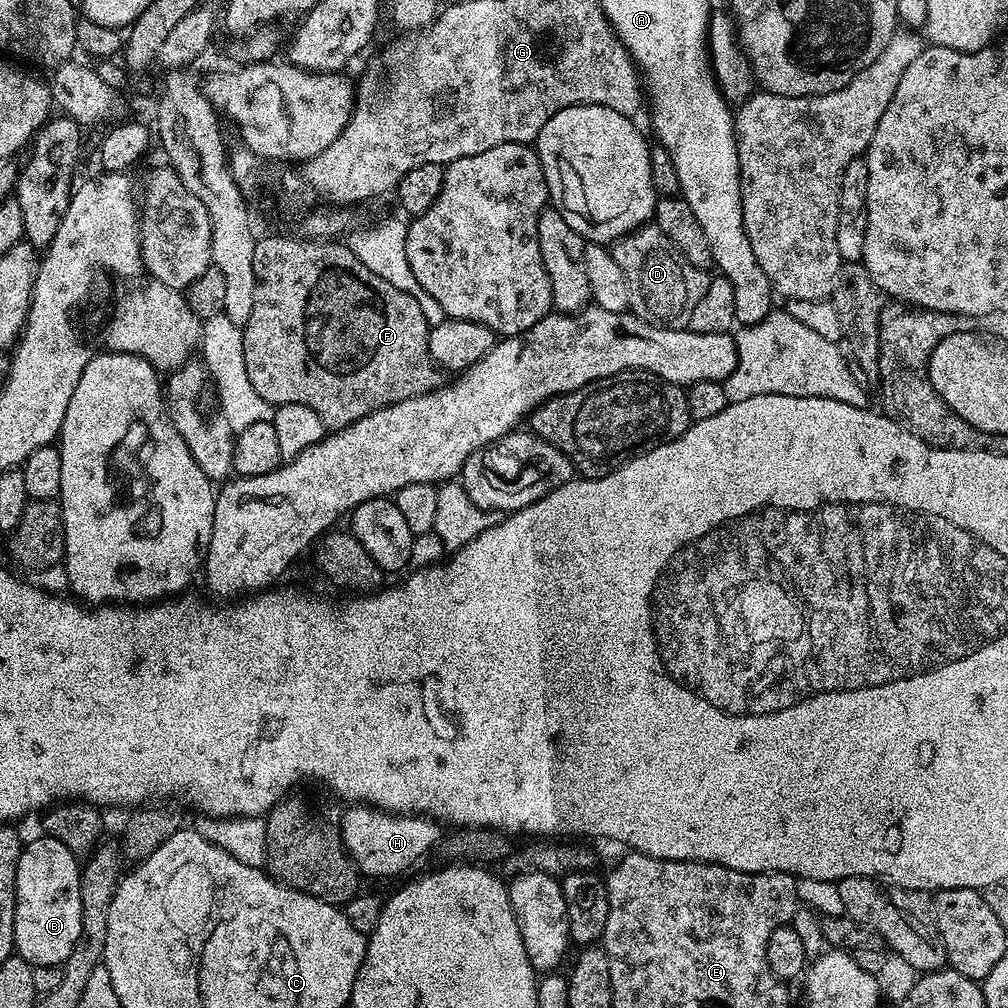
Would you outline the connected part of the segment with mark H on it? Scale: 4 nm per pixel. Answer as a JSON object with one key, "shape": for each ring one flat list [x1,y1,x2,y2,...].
{"shape":[[348,806,339,817,344,849,361,877,400,876,420,859,427,857,442,839,437,821,419,814,393,814,371,806]]}

